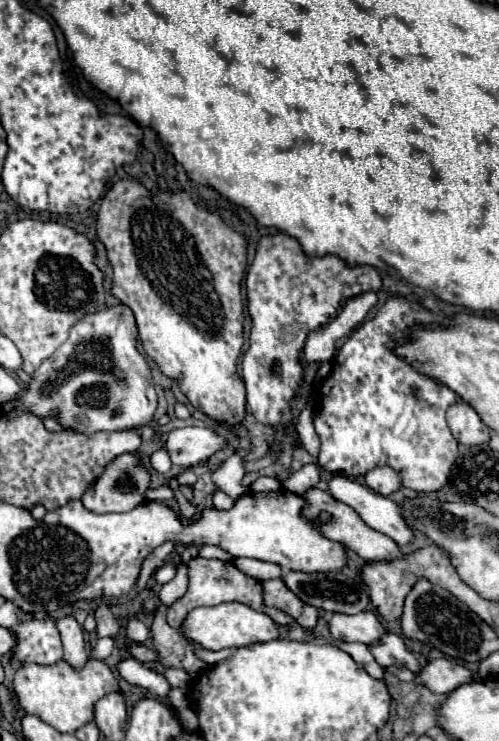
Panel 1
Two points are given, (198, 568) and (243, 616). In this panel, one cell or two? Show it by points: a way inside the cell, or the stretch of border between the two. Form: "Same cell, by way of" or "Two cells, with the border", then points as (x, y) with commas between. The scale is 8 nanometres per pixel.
Two cells, with the border (180, 628), (187, 613), (200, 606), (215, 606), (226, 602), (237, 602), (244, 603), (261, 612)

